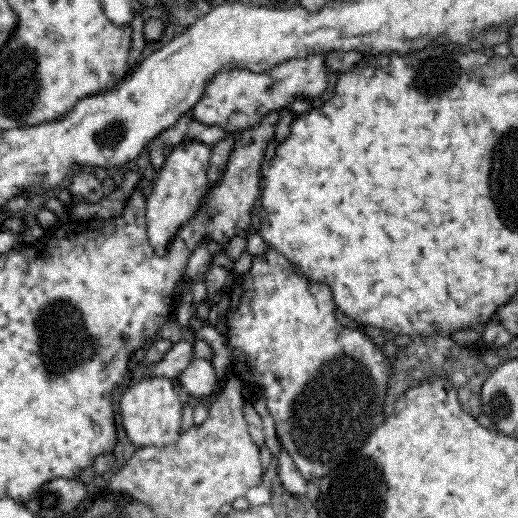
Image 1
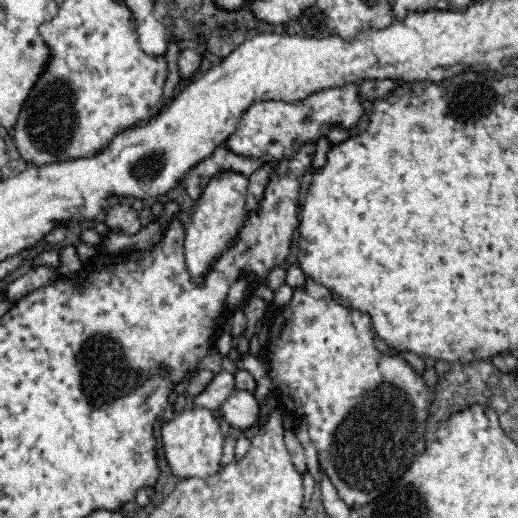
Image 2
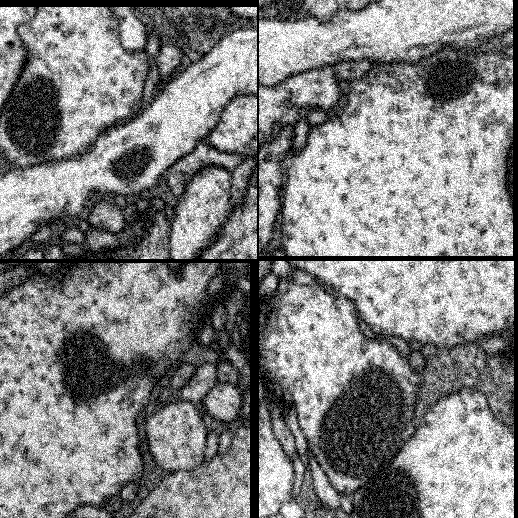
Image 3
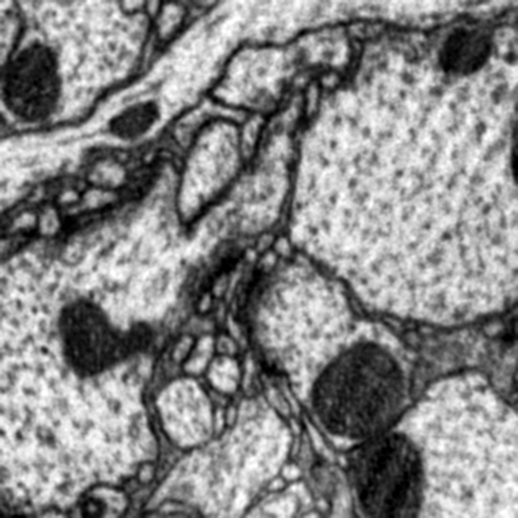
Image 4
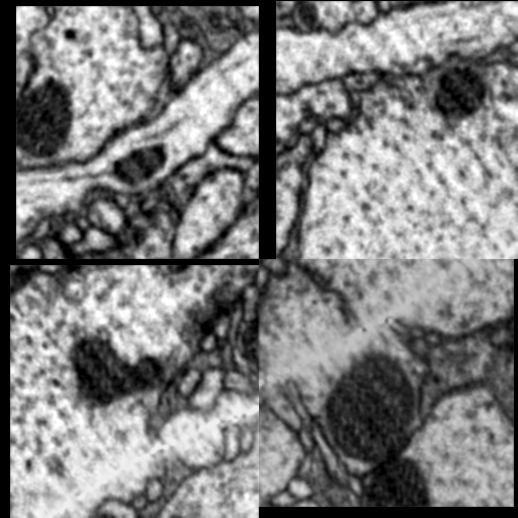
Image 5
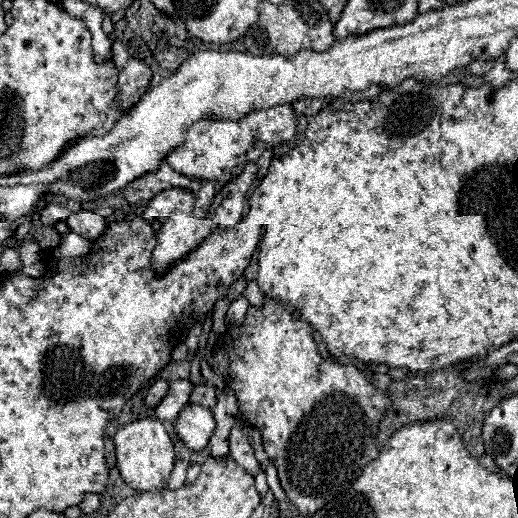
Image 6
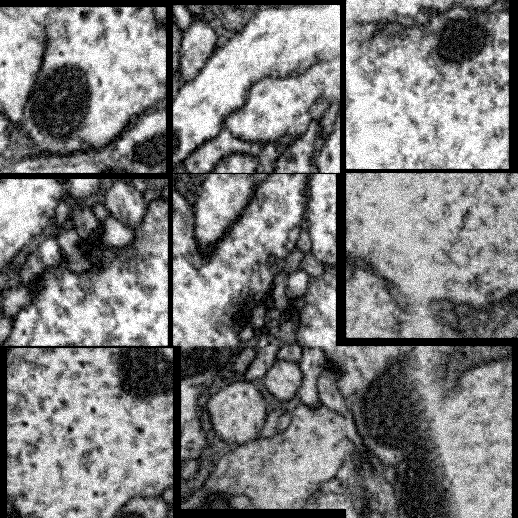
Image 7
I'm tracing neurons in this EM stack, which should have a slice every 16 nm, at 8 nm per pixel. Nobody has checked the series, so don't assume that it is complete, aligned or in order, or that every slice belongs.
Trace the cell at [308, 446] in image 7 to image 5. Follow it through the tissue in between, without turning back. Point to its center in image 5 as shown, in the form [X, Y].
[238, 501]

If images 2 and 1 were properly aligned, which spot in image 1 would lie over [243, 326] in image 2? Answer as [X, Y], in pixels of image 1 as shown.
[203, 295]

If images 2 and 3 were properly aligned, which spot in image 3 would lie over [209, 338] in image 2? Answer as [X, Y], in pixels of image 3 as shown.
[189, 331]

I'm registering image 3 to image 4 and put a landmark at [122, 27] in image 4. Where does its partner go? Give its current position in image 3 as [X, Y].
[123, 64]

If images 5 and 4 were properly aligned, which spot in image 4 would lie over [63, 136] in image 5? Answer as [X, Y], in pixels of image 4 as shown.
[54, 100]

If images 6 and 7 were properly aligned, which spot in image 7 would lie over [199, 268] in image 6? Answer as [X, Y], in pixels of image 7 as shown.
[246, 245]

